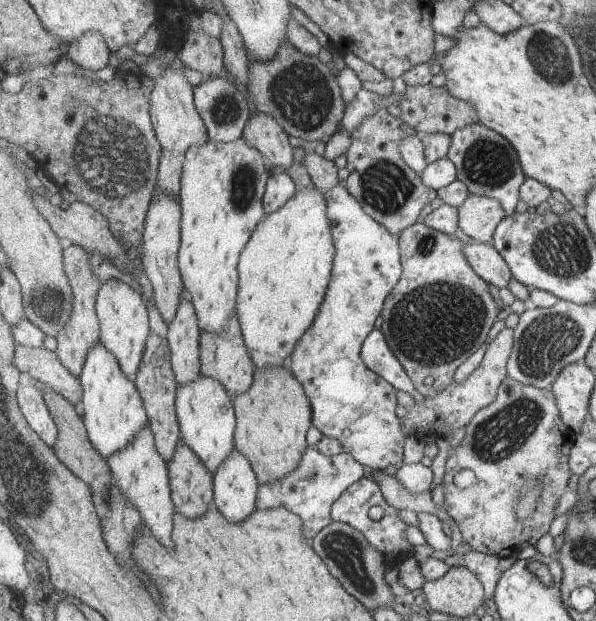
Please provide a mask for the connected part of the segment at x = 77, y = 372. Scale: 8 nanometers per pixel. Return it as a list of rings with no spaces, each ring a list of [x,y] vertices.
[[[80,245],[68,247],[65,250],[65,266],[67,266],[71,286],[73,286],[74,302],[69,324],[65,324],[65,328],[55,337],[58,343],[55,352],[59,361],[71,372],[71,375],[80,378],[88,362],[89,354],[101,342],[102,333],[100,319],[96,312],[96,299],[102,285],[99,284],[97,276],[91,272],[91,262],[87,258],[86,250]]]

